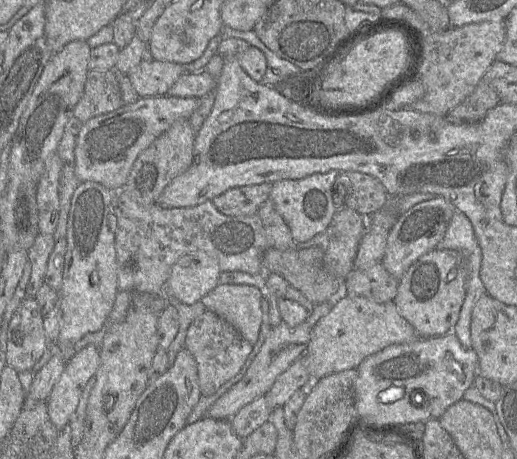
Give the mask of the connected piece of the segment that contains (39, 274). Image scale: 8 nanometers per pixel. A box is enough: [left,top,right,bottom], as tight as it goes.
[25,233,56,298]

